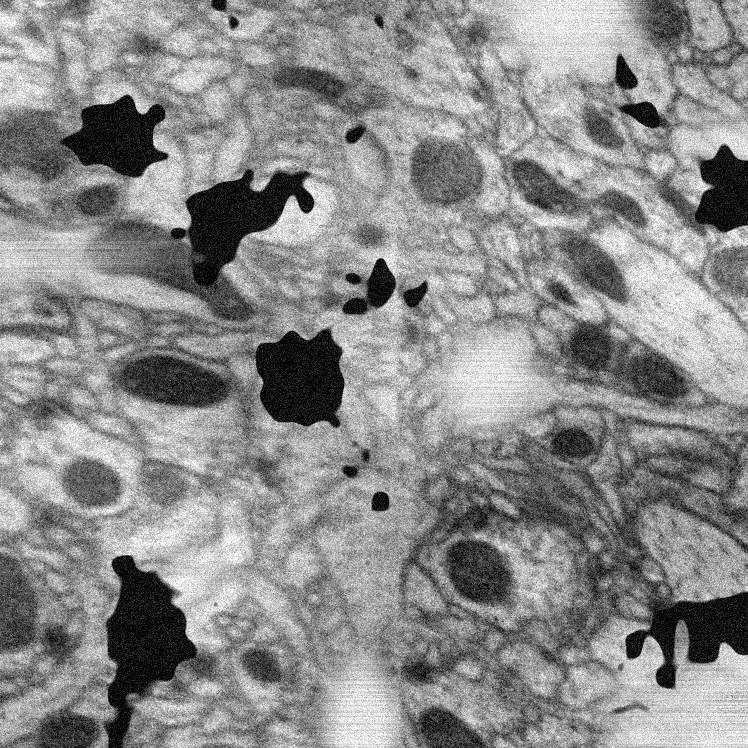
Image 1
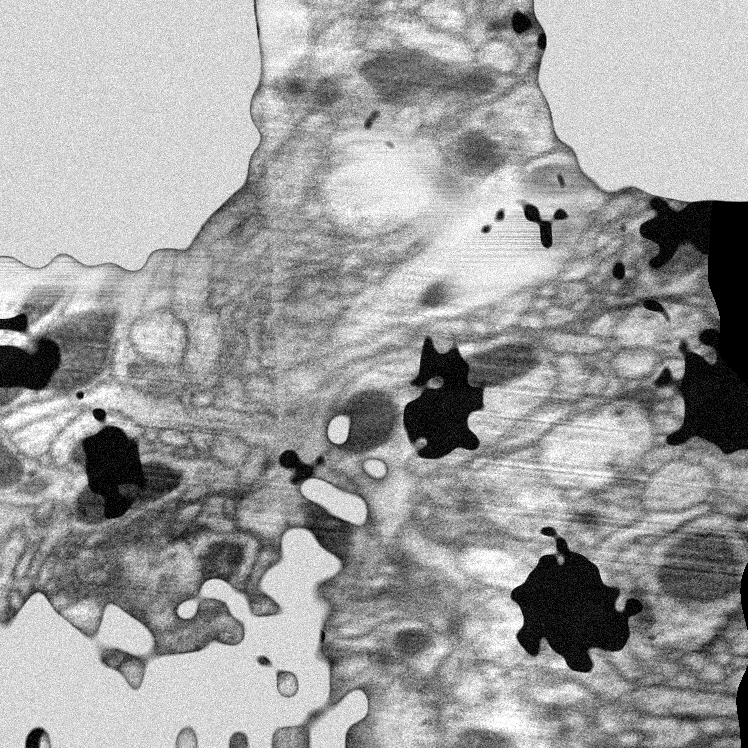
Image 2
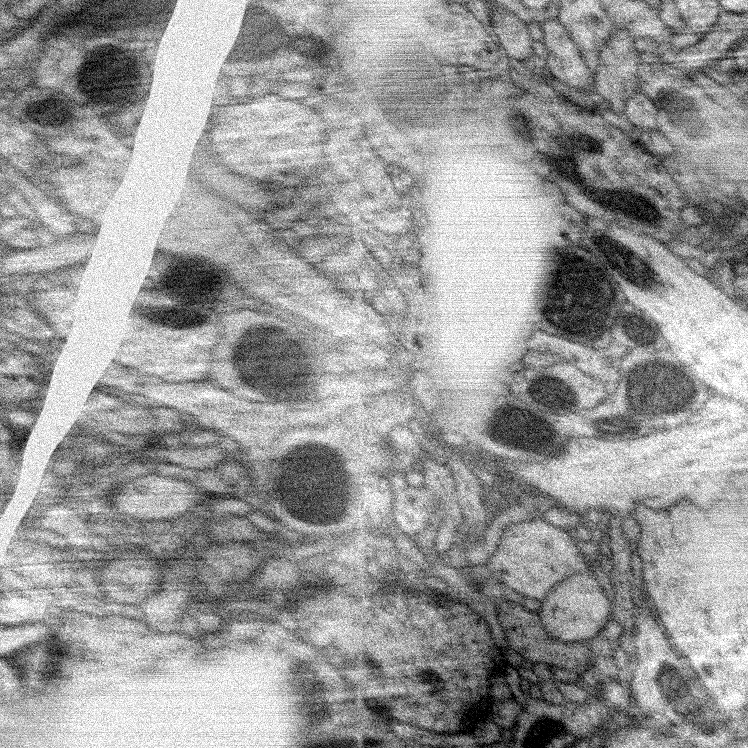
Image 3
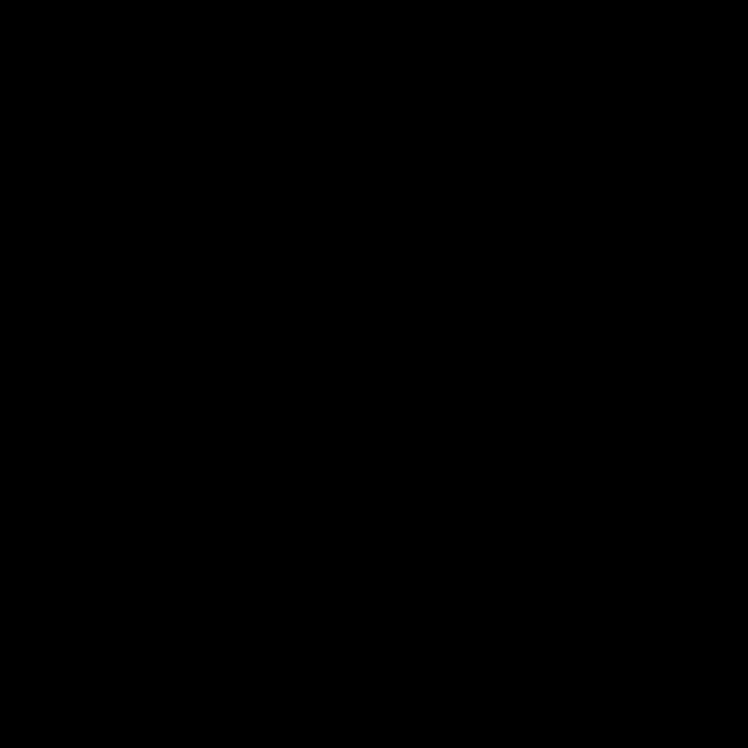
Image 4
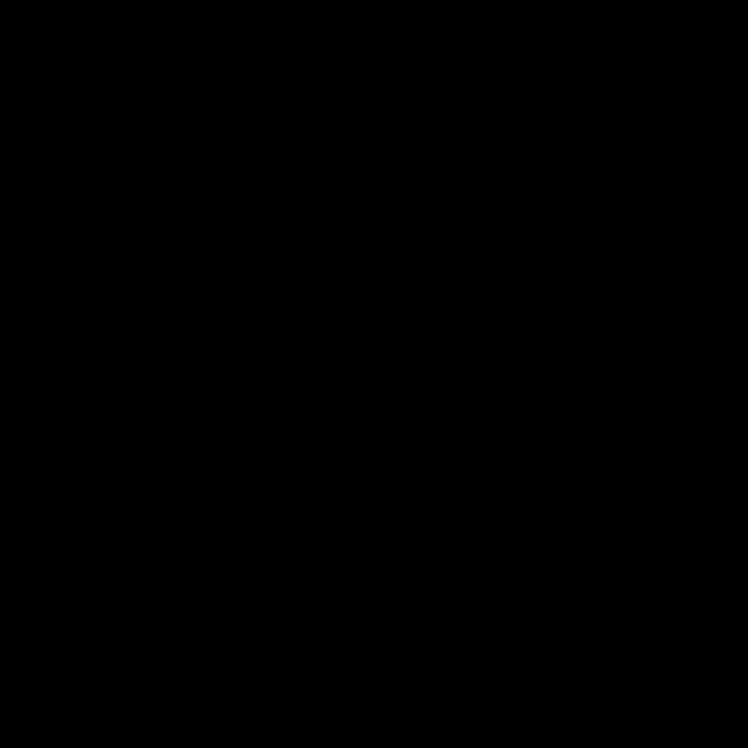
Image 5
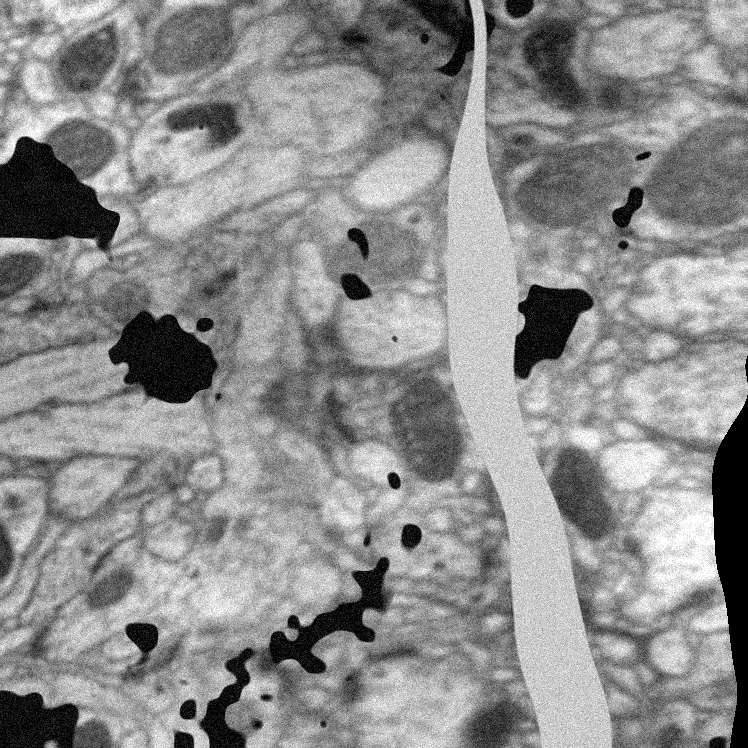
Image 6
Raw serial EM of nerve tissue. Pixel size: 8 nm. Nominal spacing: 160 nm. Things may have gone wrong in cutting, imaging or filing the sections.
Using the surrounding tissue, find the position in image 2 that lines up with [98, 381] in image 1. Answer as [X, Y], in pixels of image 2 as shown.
[575, 360]

